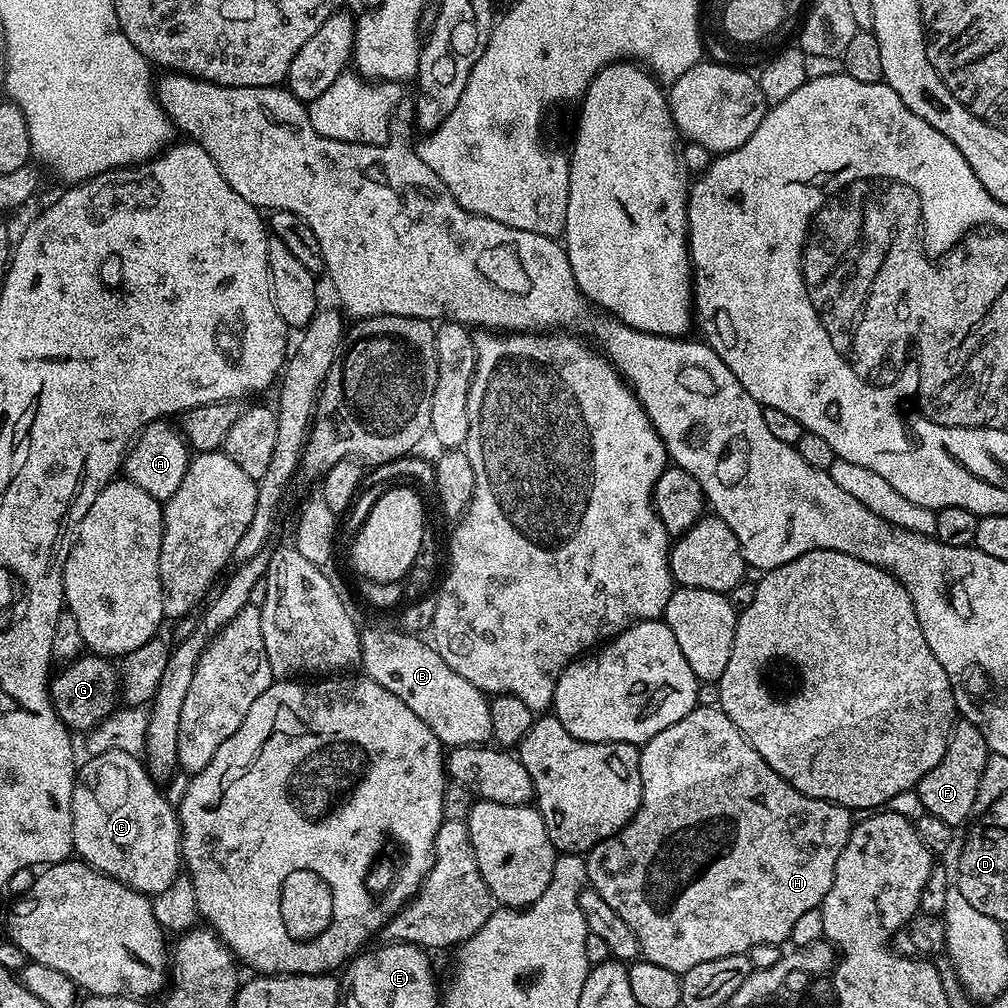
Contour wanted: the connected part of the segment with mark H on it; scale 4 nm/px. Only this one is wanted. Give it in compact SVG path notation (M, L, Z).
M692 708L686 718L678 718L674 726L666 726L662 734L654 734L640 748L640 773L642 774L642 802L634 814L634 818L618 834L606 838L594 845L586 853L588 866L588 884L598 894L602 894L602 902L634 930L634 938L640 943L640 956L654 962L654 966L666 966L666 970L674 970L683 974L690 966L698 966L698 962L710 962L714 958L726 958L730 954L746 954L759 944L783 945L791 937L794 922L806 914L806 910L819 908L826 898L830 886L834 882L838 854L846 846L852 833L852 813L840 804L832 804L829 800L810 798L794 786L787 784L778 773L750 746L750 742L730 722L728 715L719 708Z

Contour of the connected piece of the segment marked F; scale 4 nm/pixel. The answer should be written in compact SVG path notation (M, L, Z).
M963 718L957 719L952 726L952 737L948 740L946 754L942 754L942 762L938 762L930 774L922 777L914 789L925 813L934 818L942 818L942 822L953 826L959 826L967 816L971 817L974 798L978 798L978 782L982 779L989 751L986 738L978 726Z

